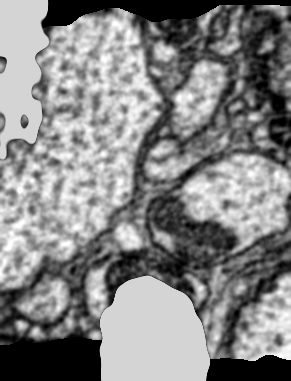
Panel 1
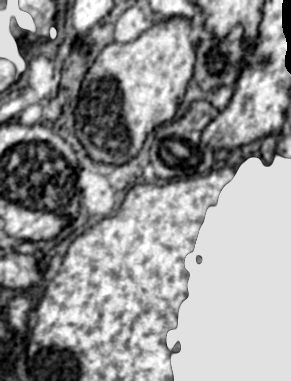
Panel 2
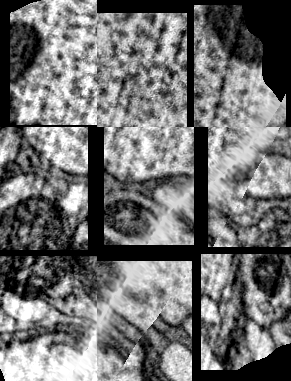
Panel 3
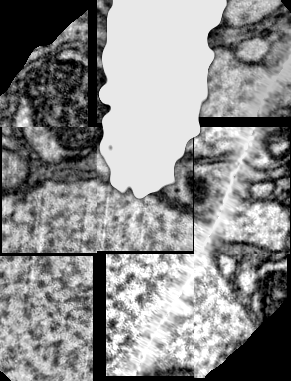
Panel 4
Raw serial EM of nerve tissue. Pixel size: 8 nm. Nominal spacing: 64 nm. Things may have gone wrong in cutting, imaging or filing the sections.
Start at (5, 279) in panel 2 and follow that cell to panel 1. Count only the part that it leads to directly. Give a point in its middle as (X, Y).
(43, 303)

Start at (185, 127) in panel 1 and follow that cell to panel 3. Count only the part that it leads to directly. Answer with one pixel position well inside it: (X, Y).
(269, 176)

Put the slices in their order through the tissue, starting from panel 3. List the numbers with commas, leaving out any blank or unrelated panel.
3, 1, 4, 2

